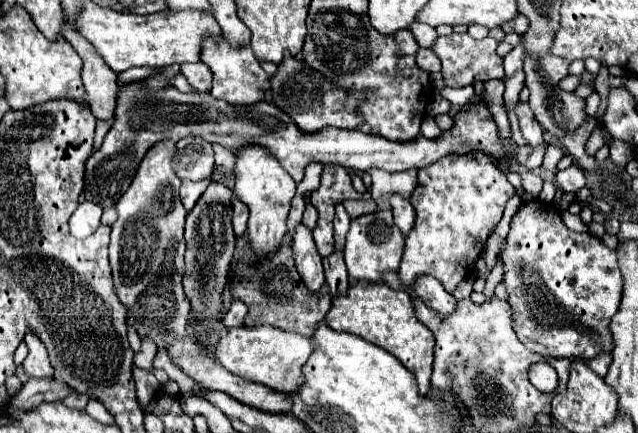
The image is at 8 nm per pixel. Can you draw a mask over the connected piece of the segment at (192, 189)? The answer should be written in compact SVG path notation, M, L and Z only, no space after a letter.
M202 180L202 182L182 182L180 188L180 200L184 204L184 208L190 212L192 206L196 204L196 200L202 196L202 192L206 190L206 184L210 184L210 180Z

